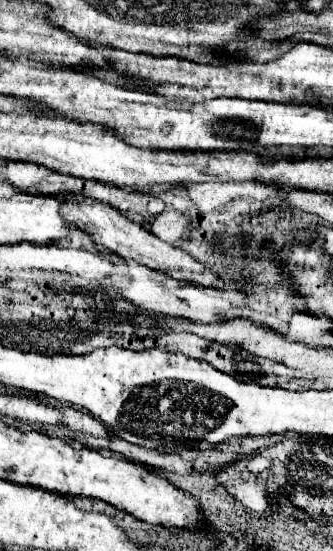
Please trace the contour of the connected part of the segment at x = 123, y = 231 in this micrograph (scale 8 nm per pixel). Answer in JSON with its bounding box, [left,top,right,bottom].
[63,194,225,288]

